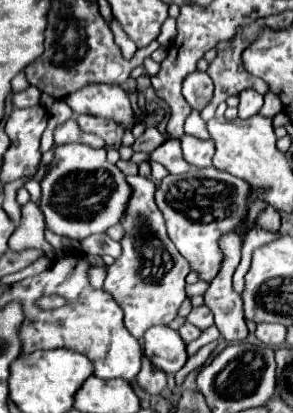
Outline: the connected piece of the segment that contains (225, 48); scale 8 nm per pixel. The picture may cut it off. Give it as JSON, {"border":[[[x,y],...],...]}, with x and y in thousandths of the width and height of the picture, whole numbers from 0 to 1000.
{"border":[[[819,63],[799,92],[751,102],[737,111],[744,136],[730,140],[730,150],[717,150],[703,169],[703,179],[730,199],[730,232],[710,247],[710,257],[683,271],[703,295],[730,286],[744,252],[765,247],[778,232],[812,232],[826,218],[846,218],[846,213],[874,218],[894,232],[922,223],[922,208],[908,208],[908,199],[853,184],[853,174],[833,165],[826,140],[819,140],[826,121],[874,92],[874,82],[881,77],[846,77],[846,63]]]}

